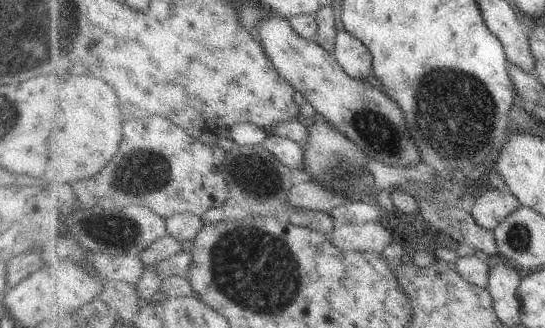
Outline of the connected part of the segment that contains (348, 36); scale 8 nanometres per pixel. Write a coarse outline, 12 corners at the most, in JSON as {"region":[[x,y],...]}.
{"region":[[341,30],[336,58],[354,78],[375,76],[373,52]]}

